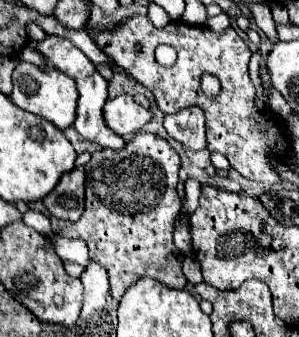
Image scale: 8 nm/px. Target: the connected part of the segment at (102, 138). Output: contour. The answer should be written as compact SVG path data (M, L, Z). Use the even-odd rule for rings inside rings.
M46 35L44 41L28 41L28 47L30 49L36 49L52 67L56 67L58 71L70 75L76 85L78 85L78 93L80 93L80 99L78 99L78 115L76 115L76 121L74 121L74 129L88 141L96 141L98 145L102 147L108 147L108 149L122 149L124 147L124 141L120 135L116 135L104 121L102 117L102 107L108 99L108 81L96 71L94 63L70 41L70 39L64 39L64 37L56 37L56 35Z

